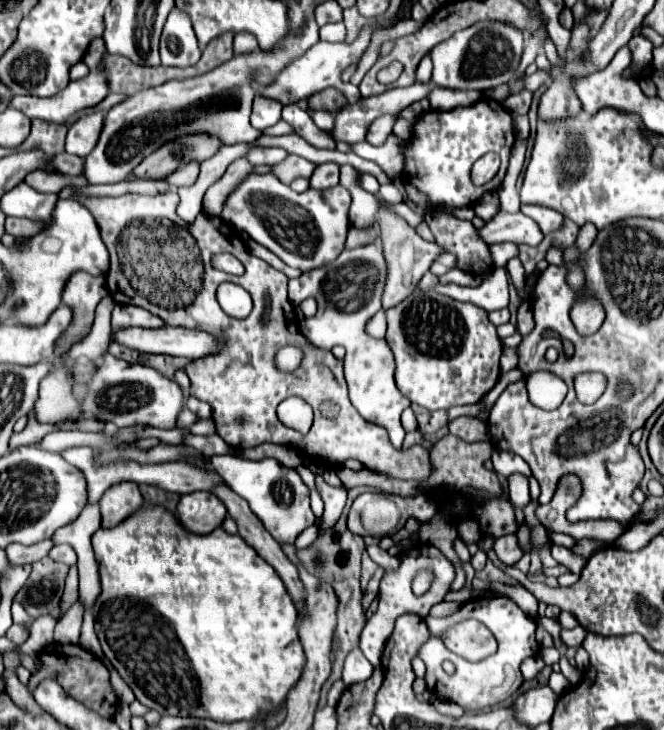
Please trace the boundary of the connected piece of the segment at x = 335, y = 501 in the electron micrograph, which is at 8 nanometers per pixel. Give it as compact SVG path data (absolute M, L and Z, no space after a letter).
M306 459L306 465L316 473L316 485L318 485L318 491L326 503L326 509L324 509L324 515L320 517L320 531L324 531L326 527L330 527L330 523L336 523L336 519L340 517L344 505L346 505L346 495L348 495L348 489L342 485L342 487L330 487L322 481L322 465L320 463L310 463L310 459Z

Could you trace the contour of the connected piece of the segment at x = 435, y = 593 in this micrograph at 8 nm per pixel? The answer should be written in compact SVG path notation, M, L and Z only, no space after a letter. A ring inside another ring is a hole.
M412 547L408 549L402 557L400 557L400 565L394 571L384 573L382 581L380 581L380 593L378 593L378 609L376 613L368 619L366 627L364 627L364 635L360 635L360 649L364 653L364 657L374 665L380 667L380 657L384 651L384 645L388 641L388 635L394 629L394 621L396 617L400 617L402 613L416 613L420 617L426 617L430 607L444 601L444 595L448 591L452 591L452 581L454 581L454 567L452 563L444 557L444 555L422 555L422 547ZM418 569L430 569L434 571L436 579L432 583L432 589L428 593L424 593L422 597L416 597L410 589L410 581L414 577L414 571Z

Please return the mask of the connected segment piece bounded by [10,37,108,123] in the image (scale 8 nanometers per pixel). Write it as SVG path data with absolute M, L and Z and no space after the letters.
M101 37L94 39L90 43L84 55L84 63L90 67L90 73L84 77L84 79L78 79L78 81L70 81L66 89L62 89L58 95L54 97L48 97L48 99L42 99L42 97L32 97L32 95L26 95L26 97L12 97L10 105L18 111L22 111L24 115L28 115L30 119L46 119L46 121L60 121L64 123L68 115L72 113L78 113L78 111L84 111L88 107L96 107L106 95L108 95L108 87L106 83L102 83L102 75L98 75L98 59L106 53L104 49L104 41Z

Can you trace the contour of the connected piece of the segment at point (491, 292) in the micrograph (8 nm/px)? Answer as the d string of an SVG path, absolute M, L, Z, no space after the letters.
M494 269L490 279L484 279L480 287L458 287L458 285L436 285L436 291L456 299L456 301L470 301L486 311L498 311L508 307L508 279L506 269Z

